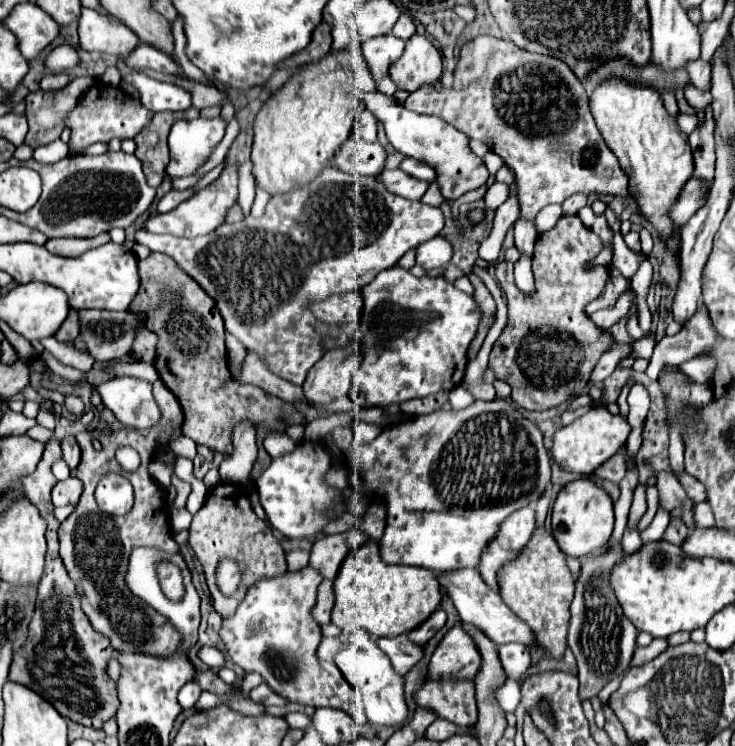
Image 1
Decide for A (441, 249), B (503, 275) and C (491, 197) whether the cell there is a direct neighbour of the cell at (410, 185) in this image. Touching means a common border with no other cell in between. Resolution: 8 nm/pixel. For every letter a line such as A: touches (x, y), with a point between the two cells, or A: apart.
A: apart
B: apart
C: apart

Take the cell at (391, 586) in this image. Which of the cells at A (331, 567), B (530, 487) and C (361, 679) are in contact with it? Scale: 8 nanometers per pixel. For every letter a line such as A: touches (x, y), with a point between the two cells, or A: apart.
A: touches (345, 558)
B: touches (403, 564)
C: touches (365, 631)

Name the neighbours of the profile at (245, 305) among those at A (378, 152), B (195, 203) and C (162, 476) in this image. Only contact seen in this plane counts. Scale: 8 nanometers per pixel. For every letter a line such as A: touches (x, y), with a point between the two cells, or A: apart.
A: touches (353, 174)
B: touches (182, 236)
C: apart

